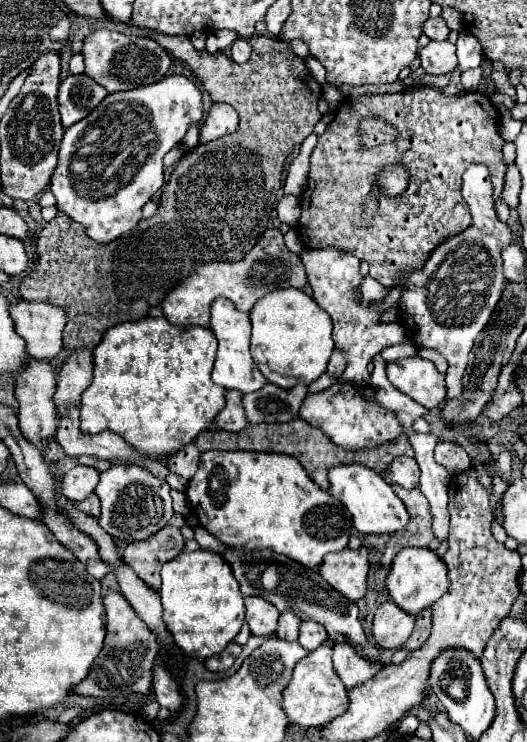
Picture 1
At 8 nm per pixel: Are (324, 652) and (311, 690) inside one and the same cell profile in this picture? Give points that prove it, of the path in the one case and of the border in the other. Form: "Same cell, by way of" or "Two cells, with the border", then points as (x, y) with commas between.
Same cell, by way of (316, 673)

